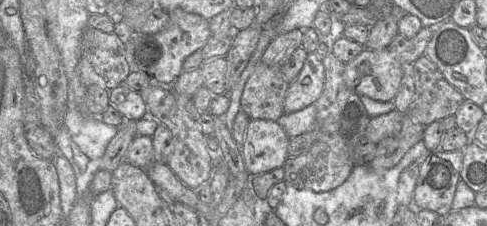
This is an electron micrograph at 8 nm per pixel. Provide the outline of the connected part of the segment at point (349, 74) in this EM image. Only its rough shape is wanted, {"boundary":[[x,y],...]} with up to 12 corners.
{"boundary":[[364,49],[345,64],[357,95],[393,101],[404,65],[388,49]]}

